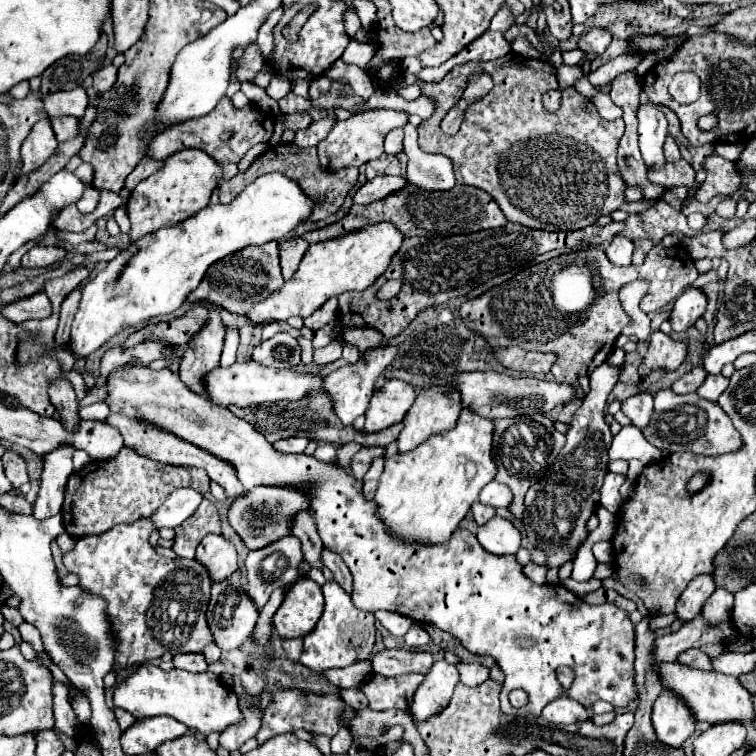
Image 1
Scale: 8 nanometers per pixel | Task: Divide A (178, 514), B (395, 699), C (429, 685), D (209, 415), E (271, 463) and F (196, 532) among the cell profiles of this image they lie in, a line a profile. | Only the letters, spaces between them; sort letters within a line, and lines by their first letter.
A
B
C
D E
F

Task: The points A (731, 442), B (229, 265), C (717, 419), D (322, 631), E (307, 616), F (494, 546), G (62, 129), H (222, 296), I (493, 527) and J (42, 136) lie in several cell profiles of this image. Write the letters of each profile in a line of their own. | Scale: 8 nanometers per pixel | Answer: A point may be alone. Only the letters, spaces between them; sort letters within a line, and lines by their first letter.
A C
B H
D
E
F I
G
J

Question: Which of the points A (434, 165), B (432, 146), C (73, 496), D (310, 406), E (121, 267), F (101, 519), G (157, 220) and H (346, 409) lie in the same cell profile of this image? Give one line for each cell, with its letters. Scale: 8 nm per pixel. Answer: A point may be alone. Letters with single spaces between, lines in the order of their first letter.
A
B
C F
D
E
G
H

